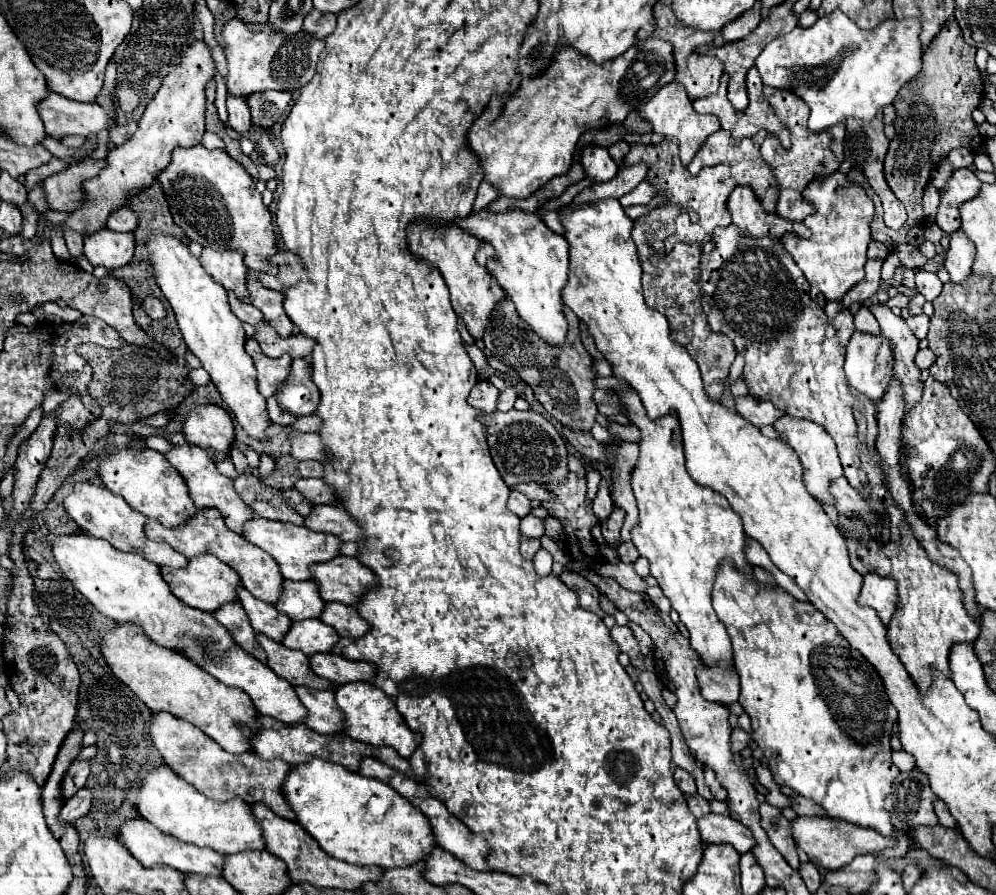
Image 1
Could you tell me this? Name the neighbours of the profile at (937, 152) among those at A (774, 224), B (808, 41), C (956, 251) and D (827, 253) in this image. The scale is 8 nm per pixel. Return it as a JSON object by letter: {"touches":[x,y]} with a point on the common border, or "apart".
{"A":"apart","B":{"touches":[911,78]},"C":"apart","D":{"touches":[870,223]}}

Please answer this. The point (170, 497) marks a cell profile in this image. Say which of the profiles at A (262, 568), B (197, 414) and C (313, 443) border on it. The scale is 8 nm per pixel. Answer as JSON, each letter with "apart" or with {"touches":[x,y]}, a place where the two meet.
{"A":{"touches":[171,526]},"B":"apart","C":"apart"}

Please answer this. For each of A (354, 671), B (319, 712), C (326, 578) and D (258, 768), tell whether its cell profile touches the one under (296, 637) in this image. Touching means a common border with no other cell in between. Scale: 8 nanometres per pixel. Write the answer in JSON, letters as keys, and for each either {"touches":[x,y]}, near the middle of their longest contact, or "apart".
{"A":{"touches":[319,652]},"B":"apart","C":"apart","D":"apart"}

